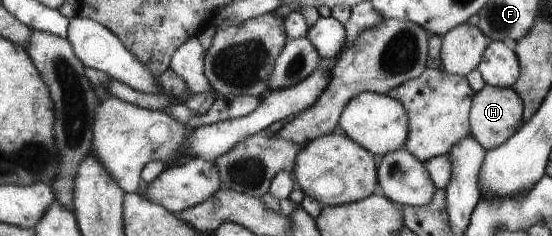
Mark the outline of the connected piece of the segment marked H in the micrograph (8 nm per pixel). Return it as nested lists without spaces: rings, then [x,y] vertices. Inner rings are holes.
[[[486,84],[473,97],[473,105],[469,113],[472,135],[489,152],[513,137],[524,122],[524,113],[525,102],[512,87],[501,88]]]

